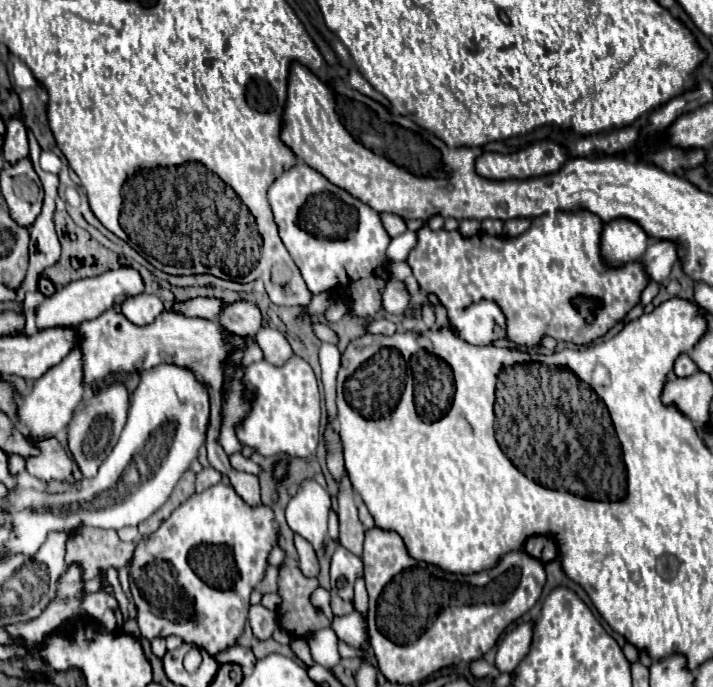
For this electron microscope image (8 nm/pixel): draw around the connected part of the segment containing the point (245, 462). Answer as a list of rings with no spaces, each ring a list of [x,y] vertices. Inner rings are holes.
[[[238,452],[238,454],[234,454],[234,456],[230,456],[230,464],[232,464],[232,468],[236,468],[236,470],[240,470],[240,472],[254,474],[256,478],[260,478],[260,476],[262,476],[260,466],[258,466],[258,464],[254,464],[250,458],[244,458],[240,452]]]

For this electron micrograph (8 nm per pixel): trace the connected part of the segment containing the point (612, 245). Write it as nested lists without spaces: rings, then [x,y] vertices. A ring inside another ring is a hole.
[[[628,218],[610,220],[602,230],[602,256],[608,264],[626,264],[640,260],[648,248],[650,236],[640,224]]]

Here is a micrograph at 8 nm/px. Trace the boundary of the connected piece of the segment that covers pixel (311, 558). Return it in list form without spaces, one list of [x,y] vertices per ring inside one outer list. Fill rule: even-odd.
[[[294,536],[294,546],[298,550],[298,556],[300,556],[300,564],[298,568],[306,574],[306,576],[316,576],[318,574],[318,558],[316,558],[316,552],[314,548],[300,536]]]

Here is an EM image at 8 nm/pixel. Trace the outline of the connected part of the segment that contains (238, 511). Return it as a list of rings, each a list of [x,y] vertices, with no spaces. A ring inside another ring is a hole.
[[[218,484],[202,494],[188,498],[150,538],[138,540],[134,558],[130,562],[134,568],[130,590],[136,604],[136,620],[140,624],[142,636],[148,640],[156,636],[180,636],[184,642],[196,644],[198,648],[208,650],[212,656],[232,646],[244,630],[246,614],[250,608],[250,592],[260,582],[268,566],[266,556],[274,546],[276,532],[270,520],[270,512],[264,506],[250,508],[246,502],[242,502],[232,486]],[[168,564],[172,566],[178,588],[168,586]],[[198,570],[208,570],[208,582],[198,574]]]

